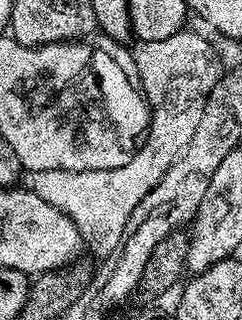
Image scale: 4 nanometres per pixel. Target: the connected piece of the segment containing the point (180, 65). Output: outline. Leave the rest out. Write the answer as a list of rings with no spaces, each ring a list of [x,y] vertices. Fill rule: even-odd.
[[[184,31],[169,35],[169,39],[142,42],[138,47],[134,72],[149,106],[149,128],[133,159],[129,159],[125,167],[93,170],[76,176],[75,185],[59,185],[58,169],[31,171],[25,177],[26,188],[69,215],[83,236],[84,246],[99,257],[114,254],[122,246],[133,207],[157,187],[189,139],[193,139],[193,131],[197,131],[197,123],[201,123],[201,111],[205,111],[205,99],[225,72],[224,66],[219,66],[214,47],[199,33]]]

